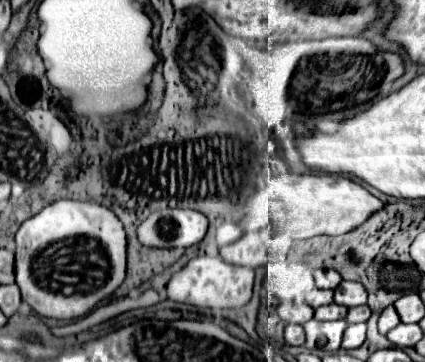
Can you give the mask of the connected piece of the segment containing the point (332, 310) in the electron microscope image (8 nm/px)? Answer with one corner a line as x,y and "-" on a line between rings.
332,302
332,304
320,306
314,312
314,318
316,320
342,320
342,318
346,318
346,314
348,314
348,308
346,306
340,306
340,304

